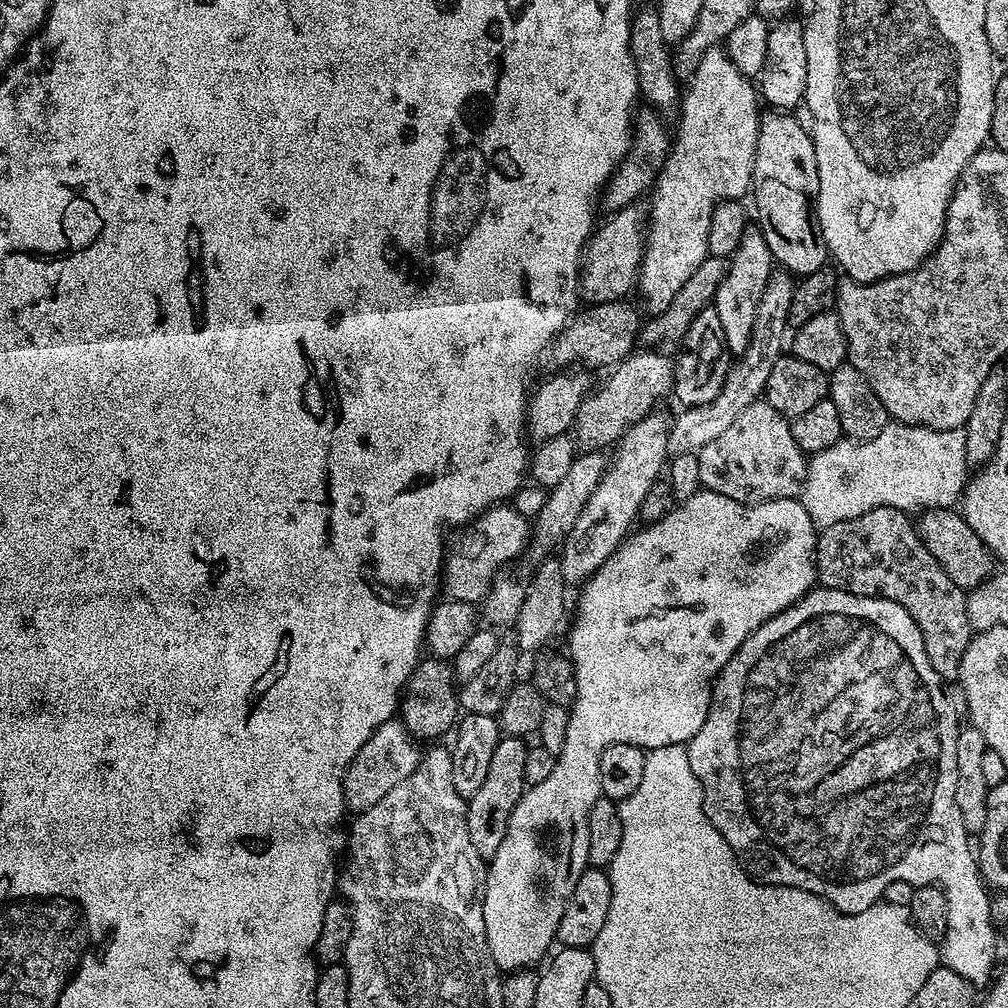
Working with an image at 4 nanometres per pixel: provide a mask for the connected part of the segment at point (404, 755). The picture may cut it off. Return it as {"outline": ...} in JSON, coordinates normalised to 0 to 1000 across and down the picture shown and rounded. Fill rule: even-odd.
{"outline":[[[390,712],[379,716],[375,724],[367,728],[367,732],[355,744],[355,748],[345,758],[341,765],[341,797],[346,803],[360,804],[371,800],[395,776],[399,776],[417,759],[419,742],[406,728],[400,713]]]}

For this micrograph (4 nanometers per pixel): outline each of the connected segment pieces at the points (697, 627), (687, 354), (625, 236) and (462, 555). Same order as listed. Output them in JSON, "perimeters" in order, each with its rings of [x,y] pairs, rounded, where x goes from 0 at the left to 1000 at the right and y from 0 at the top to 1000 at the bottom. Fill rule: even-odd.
{"perimeters":[[[[695,486],[685,494],[674,497],[655,517],[639,520],[635,525],[636,528],[628,527],[616,537],[606,554],[592,567],[587,568],[574,584],[575,600],[571,603],[571,620],[563,631],[563,645],[562,644],[572,677],[571,693],[563,702],[562,736],[558,736],[558,744],[552,750],[550,764],[546,764],[546,769],[540,775],[527,779],[514,796],[514,800],[510,800],[506,808],[506,815],[502,819],[502,827],[498,831],[498,839],[494,839],[482,861],[480,871],[482,935],[486,938],[486,946],[490,950],[492,959],[504,966],[516,961],[527,961],[545,947],[552,931],[554,915],[558,915],[558,903],[562,903],[562,895],[565,887],[569,887],[569,879],[573,879],[573,871],[579,866],[579,862],[584,860],[583,809],[585,800],[589,800],[591,795],[589,788],[595,786],[597,744],[601,744],[606,738],[628,738],[640,744],[670,738],[682,739],[683,735],[688,732],[688,728],[696,724],[696,716],[700,716],[700,708],[706,695],[707,675],[720,661],[720,657],[724,657],[732,641],[736,641],[736,637],[740,637],[743,629],[752,625],[756,617],[768,613],[768,609],[780,605],[788,597],[796,594],[811,578],[808,549],[812,525],[800,510],[800,504],[790,494],[761,496],[755,500],[737,500],[728,498],[728,494],[720,494],[720,490]]],[[[703,304],[692,308],[692,315],[685,319],[673,348],[675,350],[670,350],[669,353],[669,379],[667,380],[669,397],[679,405],[696,404],[704,400],[716,387],[718,373],[724,362],[718,344],[716,319],[712,315],[710,305]]],[[[628,204],[625,206],[618,206],[615,210],[606,211],[602,216],[603,219],[600,220],[599,223],[592,225],[590,229],[588,229],[587,233],[584,234],[582,242],[579,243],[579,252],[575,260],[575,285],[573,287],[574,293],[576,295],[579,294],[583,297],[582,301],[584,303],[589,302],[600,302],[601,300],[605,300],[606,298],[618,298],[624,292],[623,289],[628,289],[629,283],[632,281],[633,275],[635,273],[635,257],[637,256],[637,252],[639,251],[639,236],[640,231],[637,229],[637,210],[634,210],[634,205]]],[[[489,502],[475,509],[457,528],[456,548],[445,547],[440,553],[438,587],[443,594],[472,601],[483,592],[489,575],[499,564],[496,563],[526,540],[526,520],[510,503]]]]}

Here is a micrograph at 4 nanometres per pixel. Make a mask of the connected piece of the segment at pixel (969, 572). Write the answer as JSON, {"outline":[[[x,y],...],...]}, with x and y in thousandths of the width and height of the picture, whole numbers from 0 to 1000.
{"outline":[[[923,504],[914,507],[912,512],[908,517],[909,529],[919,542],[919,546],[927,550],[927,558],[931,558],[931,562],[938,565],[938,573],[942,573],[946,581],[963,585],[969,583],[975,575],[984,570],[986,566],[984,549],[976,541],[974,534],[970,534],[966,526],[962,526],[962,522],[951,507],[943,504]]]}

